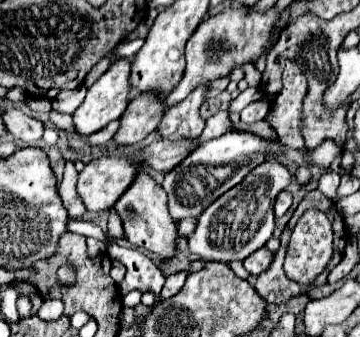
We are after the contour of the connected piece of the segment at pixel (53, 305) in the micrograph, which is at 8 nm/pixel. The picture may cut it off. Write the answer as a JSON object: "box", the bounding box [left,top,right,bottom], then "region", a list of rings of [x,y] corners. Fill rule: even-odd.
{"box":[38,299,64,321],"region":[[[46,299],[46,301],[42,303],[40,311],[38,311],[38,317],[40,317],[42,321],[54,321],[54,319],[62,317],[62,311],[64,311],[62,301],[58,301],[58,299]]]}

